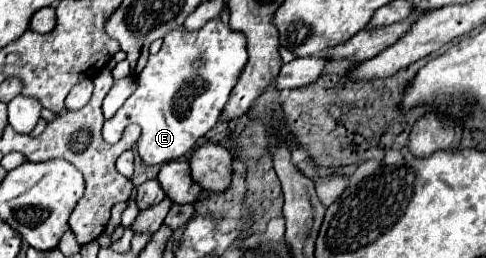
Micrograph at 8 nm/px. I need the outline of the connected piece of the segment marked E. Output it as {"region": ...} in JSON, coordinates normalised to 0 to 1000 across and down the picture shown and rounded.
{"region":[[[449,74],[428,81],[416,112],[399,128],[379,128],[374,112],[346,128],[337,143],[333,190],[321,213],[309,213],[300,260],[284,291],[284,345],[259,384],[259,399],[230,457],[214,473],[212,539],[224,558],[237,558],[237,539],[243,543],[253,516],[253,469],[259,469],[259,484],[280,477],[292,500],[282,550],[282,589],[294,632],[321,640],[374,609],[403,562],[412,531],[420,531],[449,477],[457,422],[473,376],[473,353],[486,329],[486,306],[506,236],[510,236],[506,151],[498,143],[498,128],[477,120],[469,97],[461,97]]]}

